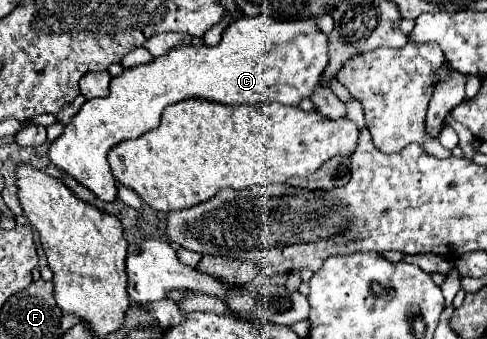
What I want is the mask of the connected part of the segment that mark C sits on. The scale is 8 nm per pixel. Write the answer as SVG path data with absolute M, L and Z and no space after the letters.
M241 16L231 22L217 46L181 46L173 48L169 54L155 58L149 64L125 68L119 76L111 78L111 92L105 98L87 100L73 120L65 126L63 134L51 142L47 156L49 160L73 176L79 184L89 188L99 200L115 202L117 182L113 180L111 168L107 164L107 152L123 140L139 138L141 132L157 128L165 106L177 104L189 98L203 98L209 102L219 102L227 106L235 104L271 104L279 102L283 106L299 106L303 98L311 98L319 88L321 74L329 64L327 36L321 34L317 20L273 20L271 16Z

